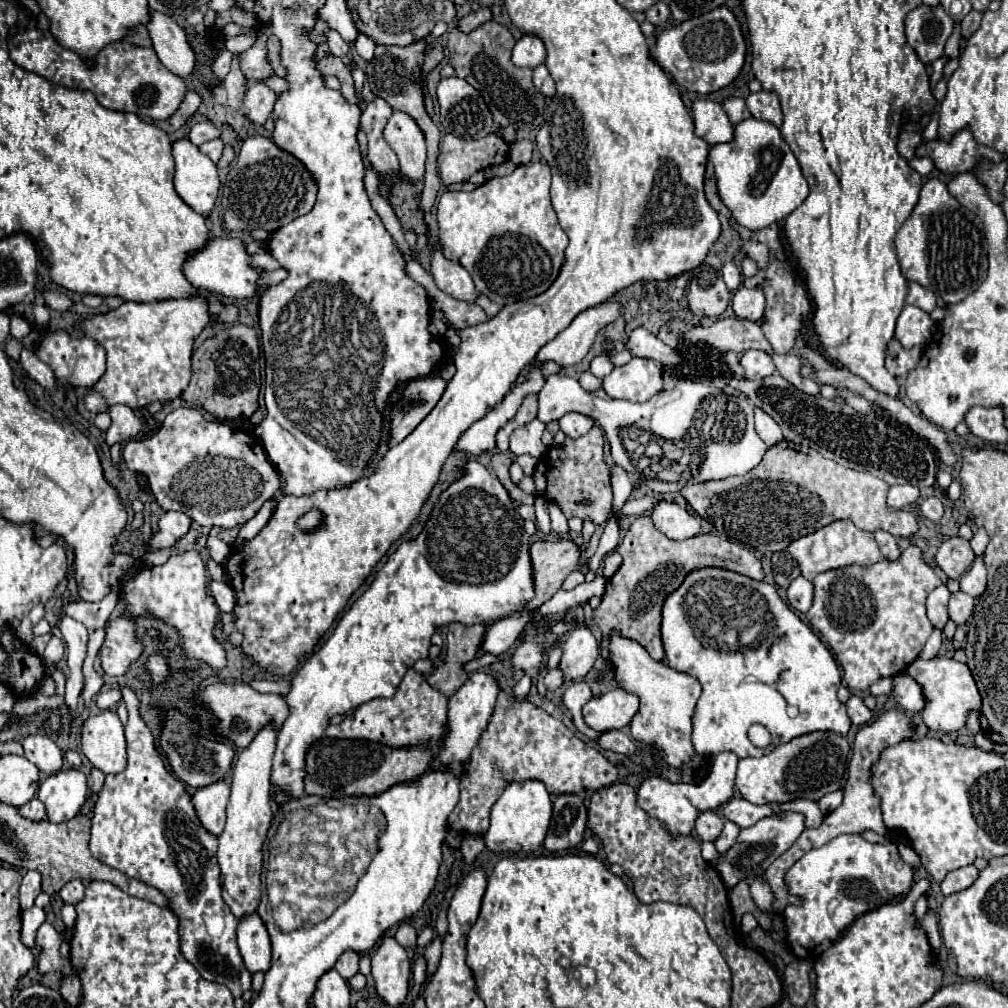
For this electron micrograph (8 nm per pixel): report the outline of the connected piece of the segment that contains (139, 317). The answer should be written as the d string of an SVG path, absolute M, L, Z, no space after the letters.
M205 297L167 299L157 303L127 301L107 315L85 321L83 329L107 351L107 371L97 387L85 397L91 413L101 413L107 405L123 403L141 409L151 401L173 401L191 379L191 351L195 339L211 323L211 311Z

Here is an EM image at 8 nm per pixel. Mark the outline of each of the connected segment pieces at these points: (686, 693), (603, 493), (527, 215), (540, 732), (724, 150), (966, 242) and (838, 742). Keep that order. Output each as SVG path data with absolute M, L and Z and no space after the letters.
M611 635L609 649L611 649L613 673L619 679L619 685L625 691L637 693L641 699L639 713L633 717L629 725L633 737L657 745L663 751L665 761L673 767L689 763L691 757L695 755L691 733L693 733L695 705L701 695L701 683L695 677L679 673L661 661L653 661L649 653L631 639L621 639L619 635Z
M595 425L587 435L579 439L567 437L563 445L553 445L539 459L533 479L535 495L545 497L551 503L557 503L567 519L581 517L589 519L595 525L603 525L611 513L613 493L611 493L611 469L605 463L605 437L599 425Z
M545 161L519 165L505 177L493 177L473 191L445 191L439 197L439 241L447 259L459 261L473 277L481 295L487 295L499 305L511 305L535 295L545 293L565 263L567 235L561 229L557 215L549 201L551 169Z
M501 691L489 727L473 749L465 775L461 779L461 801L449 815L449 827L463 833L487 833L489 813L507 783L517 779L539 779L551 795L579 793L583 789L603 789L617 781L617 769L593 747L587 745L563 721L547 715L543 709L507 699Z
M747 119L735 125L733 143L711 147L709 159L715 165L717 193L735 221L745 229L763 229L775 221L783 221L809 195L799 163L783 141L777 127L759 119Z
M929 179L923 189L917 207L913 209L911 217L905 221L905 225L899 229L897 239L897 257L901 263L901 271L907 277L907 281L917 279L917 283L925 283L937 297L941 297L945 303L959 303L967 295L971 295L985 279L987 275L987 239L981 219L963 207L947 189L947 185L939 179Z
M815 731L809 735L801 735L797 739L791 739L789 743L783 743L781 747L775 747L763 757L741 759L735 789L741 793L743 799L755 805L789 803L795 799L819 801L825 793L843 789L847 753L847 739L841 735L833 735L831 731Z

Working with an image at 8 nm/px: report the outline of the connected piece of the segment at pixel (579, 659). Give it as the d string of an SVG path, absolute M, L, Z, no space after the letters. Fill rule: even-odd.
M587 625L575 627L563 643L563 657L559 663L565 681L583 679L593 669L597 657L599 657L599 643L593 631Z

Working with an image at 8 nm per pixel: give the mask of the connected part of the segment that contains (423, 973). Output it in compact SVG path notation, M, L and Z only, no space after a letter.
M420 956L415 960L412 974L413 981L419 982L419 984L423 984L427 979L427 963L425 963L423 956Z

